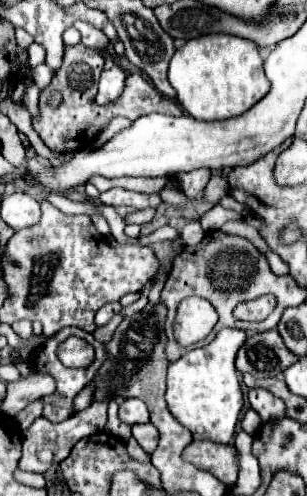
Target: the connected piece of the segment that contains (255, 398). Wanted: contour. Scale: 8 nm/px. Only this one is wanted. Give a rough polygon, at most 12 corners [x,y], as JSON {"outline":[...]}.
{"outline":[[265,388],[249,390],[251,408],[263,422],[285,416],[283,400]]}

